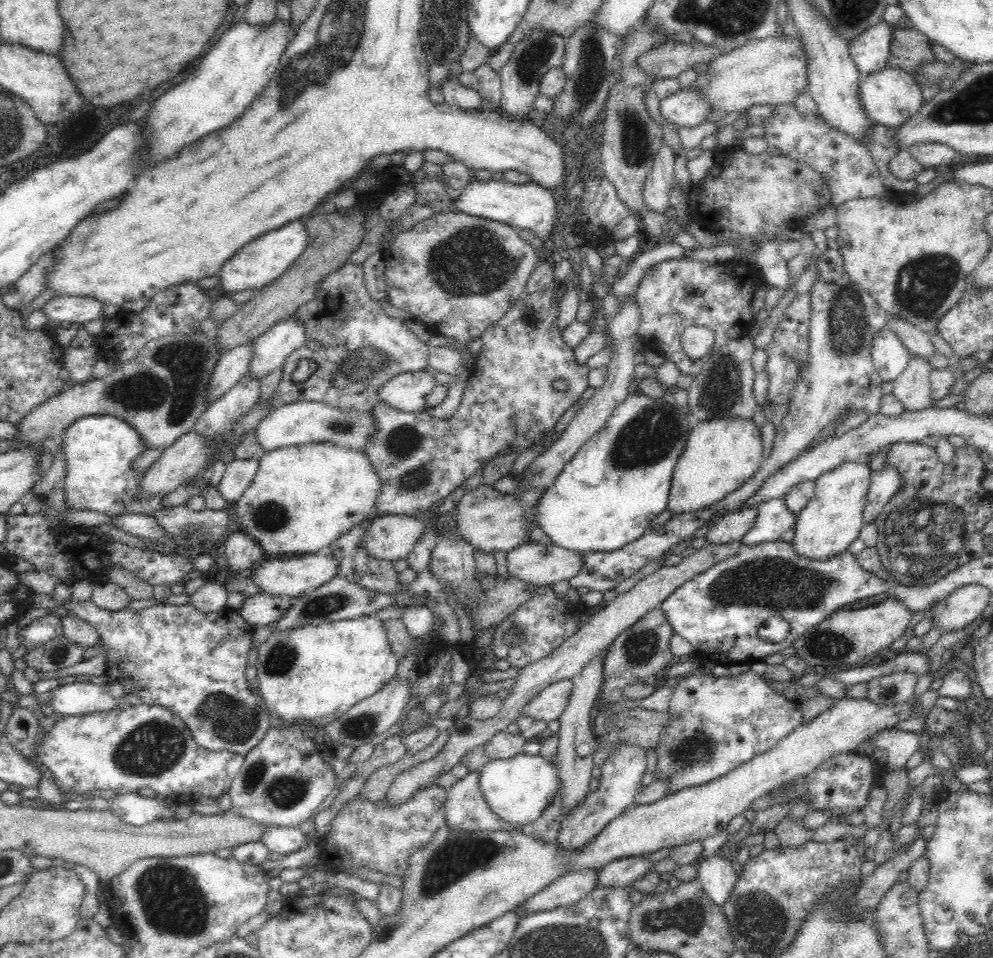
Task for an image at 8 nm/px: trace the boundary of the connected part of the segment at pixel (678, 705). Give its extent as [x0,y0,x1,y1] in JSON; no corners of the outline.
[654,669,803,793]

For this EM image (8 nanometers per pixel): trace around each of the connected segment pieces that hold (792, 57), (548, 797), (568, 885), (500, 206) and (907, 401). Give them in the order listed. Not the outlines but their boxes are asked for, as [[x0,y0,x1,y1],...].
[[652,37,808,113],[478,754,559,828],[512,869,598,918],[452,175,556,242],[891,355,931,411]]

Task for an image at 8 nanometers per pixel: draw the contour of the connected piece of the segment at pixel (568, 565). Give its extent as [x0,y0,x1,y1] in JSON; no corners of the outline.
[506,543,582,587]

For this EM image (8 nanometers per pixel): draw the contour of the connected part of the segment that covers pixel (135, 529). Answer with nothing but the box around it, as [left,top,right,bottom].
[110,514,172,549]

